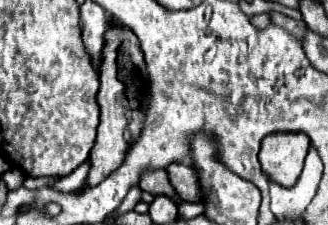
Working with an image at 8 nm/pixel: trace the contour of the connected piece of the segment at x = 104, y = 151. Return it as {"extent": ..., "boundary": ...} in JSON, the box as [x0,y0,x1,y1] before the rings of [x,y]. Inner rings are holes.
{"extent":[82,23,148,187],"boundary":[[[120,23],[110,27],[110,33],[106,33],[106,61],[102,61],[100,83],[102,83],[98,91],[100,125],[98,125],[94,149],[90,149],[90,157],[88,157],[90,171],[82,187],[98,185],[102,179],[106,179],[112,171],[116,171],[124,163],[126,151],[132,143],[138,141],[146,119],[146,103],[142,101],[148,85],[144,55],[138,37]]]}

